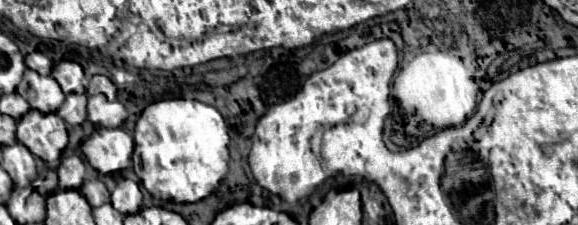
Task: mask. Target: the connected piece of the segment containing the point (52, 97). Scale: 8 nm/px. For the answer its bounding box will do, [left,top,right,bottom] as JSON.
[16,70,64,112]

